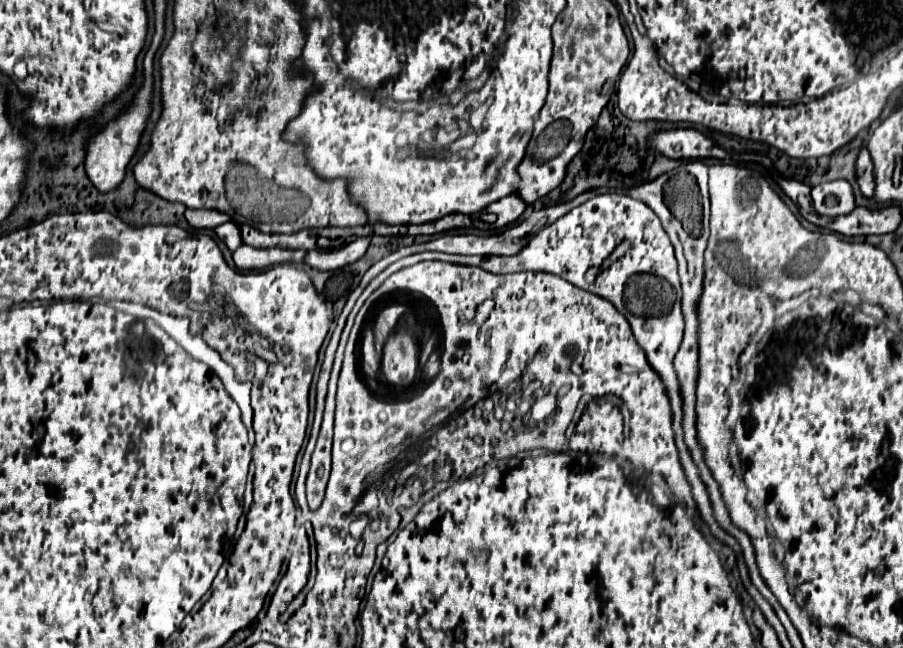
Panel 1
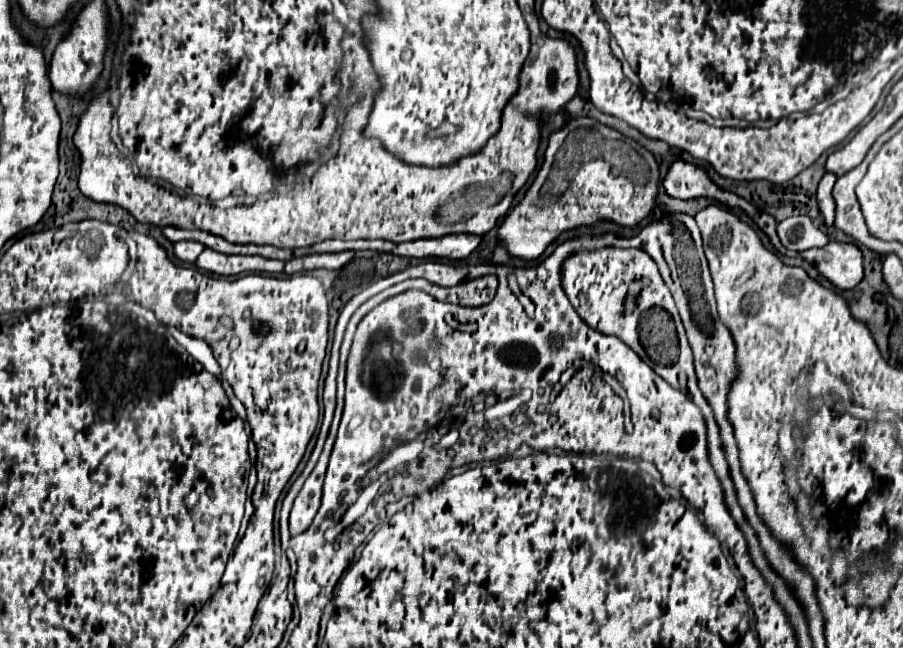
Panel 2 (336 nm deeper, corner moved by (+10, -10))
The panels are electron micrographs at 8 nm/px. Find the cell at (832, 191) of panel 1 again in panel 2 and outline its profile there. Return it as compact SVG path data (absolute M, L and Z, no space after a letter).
M796 215L788 217L782 223L778 223L778 237L786 249L792 251L806 251L814 247L824 247L828 243L828 237L814 227L810 217Z

